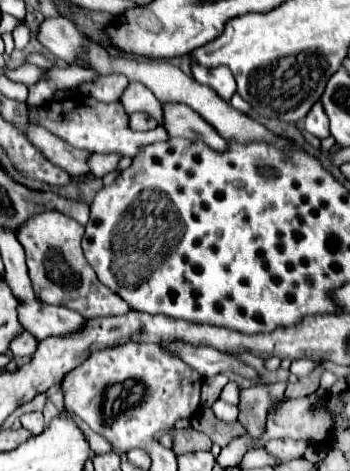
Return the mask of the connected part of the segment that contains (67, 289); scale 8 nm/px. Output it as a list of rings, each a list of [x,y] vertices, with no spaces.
[[[57,210],[33,214],[33,218],[25,222],[25,226],[17,226],[17,240],[27,254],[27,268],[37,300],[55,306],[67,306],[71,310],[77,310],[85,318],[129,314],[129,304],[113,294],[105,284],[101,284],[95,270],[85,260],[81,238],[83,226],[73,222],[73,218],[69,218],[67,214],[59,214]]]

